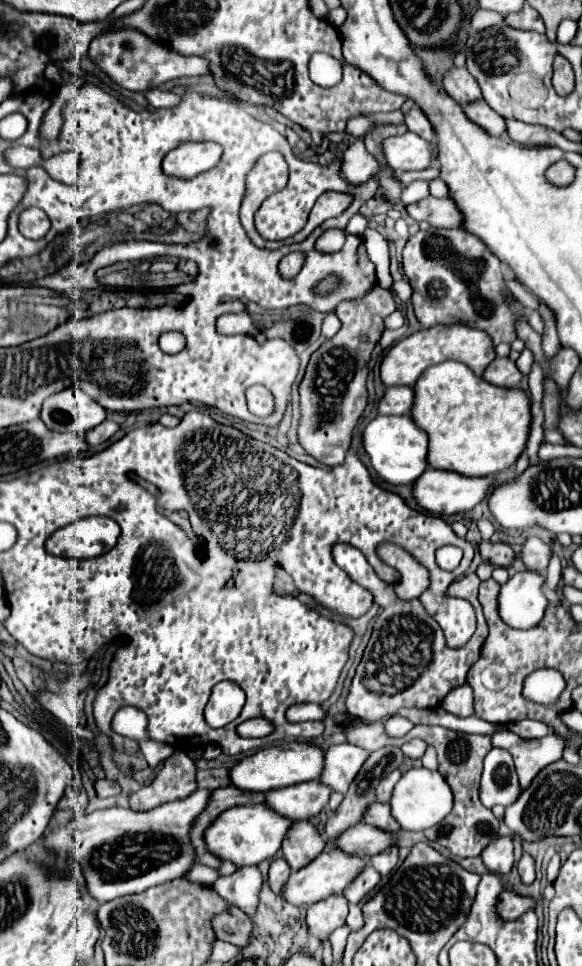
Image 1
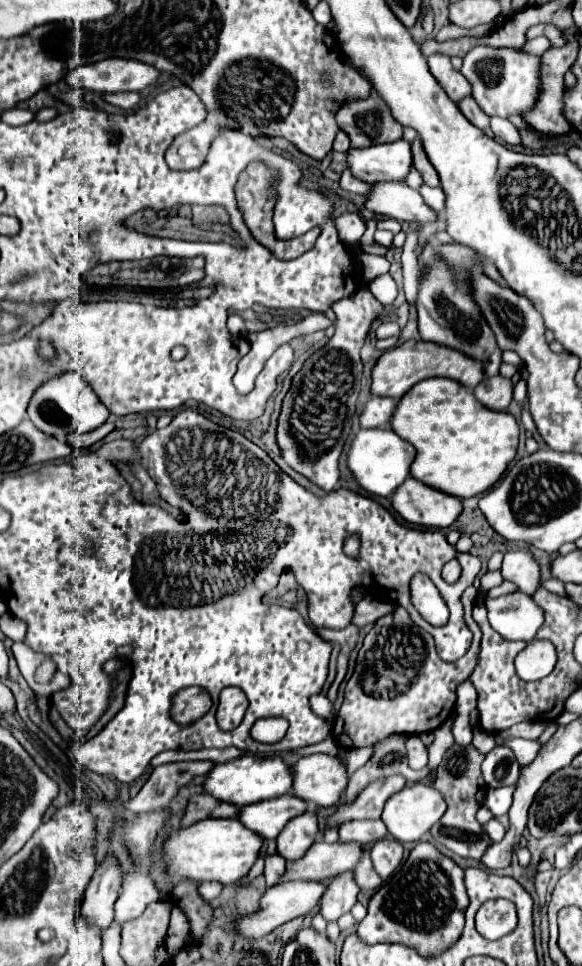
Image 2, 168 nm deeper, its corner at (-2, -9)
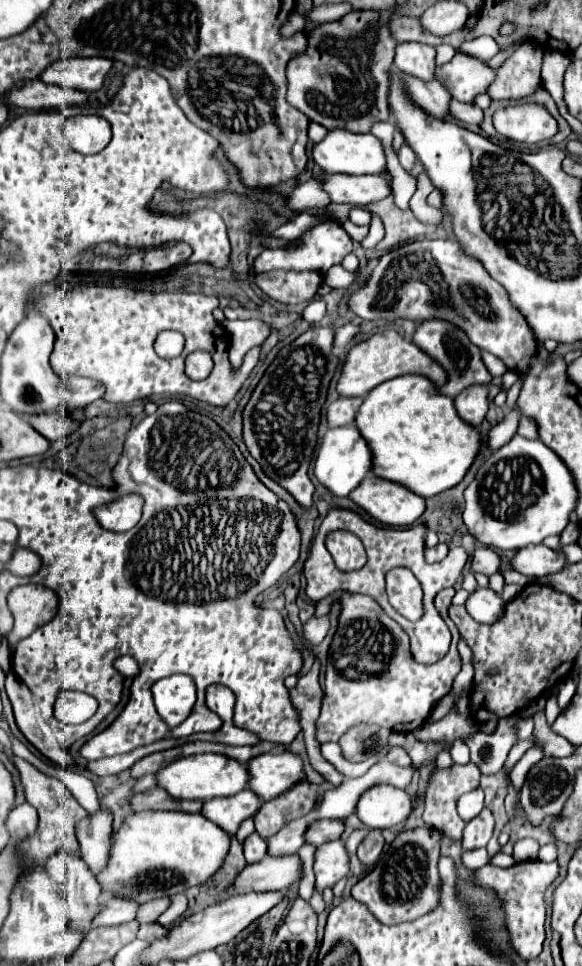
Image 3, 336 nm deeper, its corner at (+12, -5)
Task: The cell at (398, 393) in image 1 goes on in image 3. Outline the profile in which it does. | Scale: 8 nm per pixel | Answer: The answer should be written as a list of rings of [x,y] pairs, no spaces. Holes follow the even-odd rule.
[[[340,398],[328,406],[328,424],[330,428],[354,424],[356,412],[362,398]]]

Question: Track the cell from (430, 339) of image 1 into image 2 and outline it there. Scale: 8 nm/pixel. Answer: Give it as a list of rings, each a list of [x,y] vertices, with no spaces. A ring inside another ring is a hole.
[[[408,340],[400,346],[394,346],[392,350],[386,350],[372,368],[372,384],[370,392],[372,396],[390,396],[390,398],[402,398],[414,384],[426,378],[444,376],[460,382],[466,388],[474,388],[478,382],[484,380],[480,364],[474,364],[474,360],[466,360],[460,352],[454,352],[452,348],[442,348],[440,344],[430,344],[424,340]]]

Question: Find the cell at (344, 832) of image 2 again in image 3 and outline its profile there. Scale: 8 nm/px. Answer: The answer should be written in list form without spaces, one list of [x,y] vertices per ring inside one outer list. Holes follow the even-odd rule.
[[[318,820],[312,824],[306,832],[306,842],[308,844],[326,844],[330,840],[340,840],[344,832],[344,822],[342,820]]]

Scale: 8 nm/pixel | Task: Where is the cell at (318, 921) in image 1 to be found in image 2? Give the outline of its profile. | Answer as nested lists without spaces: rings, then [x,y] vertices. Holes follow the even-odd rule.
[[[342,872],[330,878],[328,888],[320,900],[320,912],[328,922],[338,920],[344,912],[350,912],[350,908],[356,904],[358,892],[360,888],[354,880],[354,872]]]

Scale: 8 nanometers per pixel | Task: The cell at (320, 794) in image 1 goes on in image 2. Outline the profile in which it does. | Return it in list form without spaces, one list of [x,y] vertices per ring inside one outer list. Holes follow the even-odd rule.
[[[284,794],[272,800],[262,800],[256,804],[248,804],[238,812],[238,820],[246,824],[258,836],[274,840],[278,832],[286,826],[288,820],[306,812],[306,802],[296,800],[296,796]]]

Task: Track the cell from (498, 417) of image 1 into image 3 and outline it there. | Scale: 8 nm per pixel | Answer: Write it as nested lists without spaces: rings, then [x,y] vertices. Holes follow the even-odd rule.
[[[416,374],[374,388],[356,414],[356,426],[374,454],[374,474],[404,484],[422,498],[458,486],[484,446],[480,430],[458,416],[454,400],[440,394],[432,380]]]

